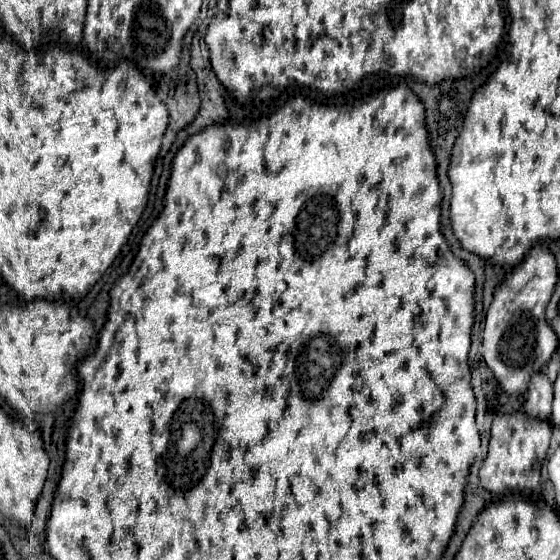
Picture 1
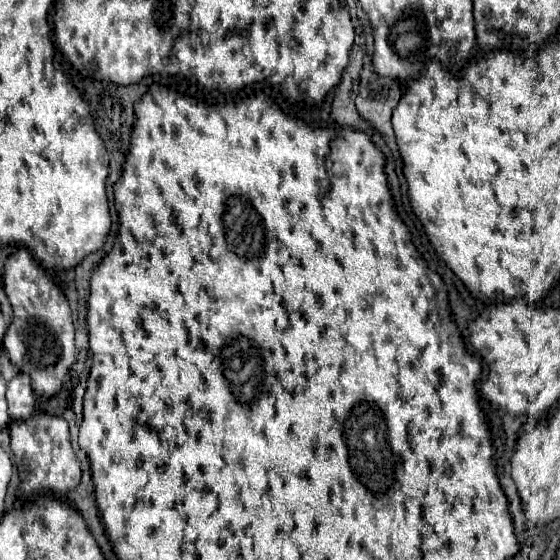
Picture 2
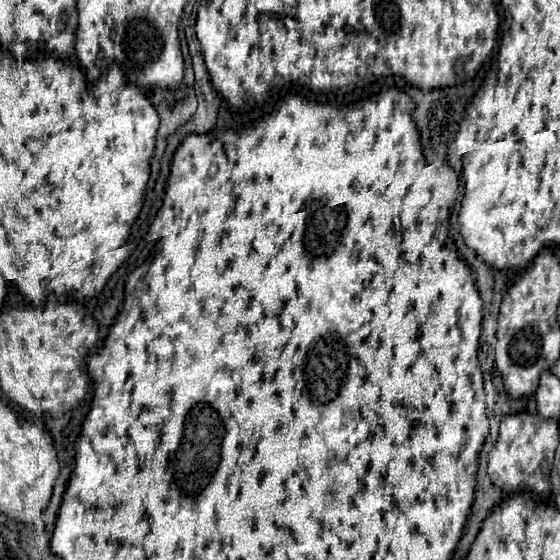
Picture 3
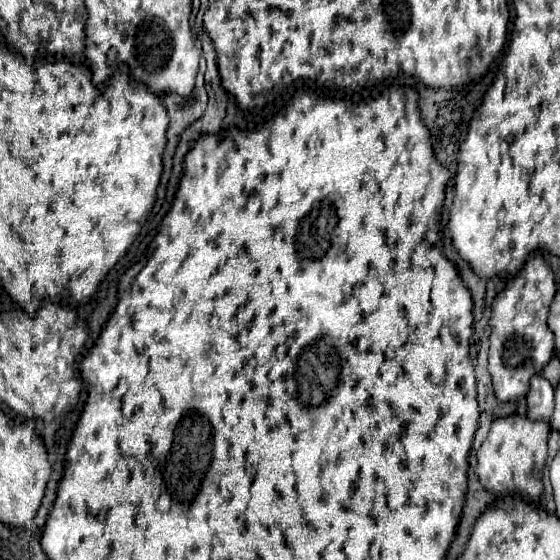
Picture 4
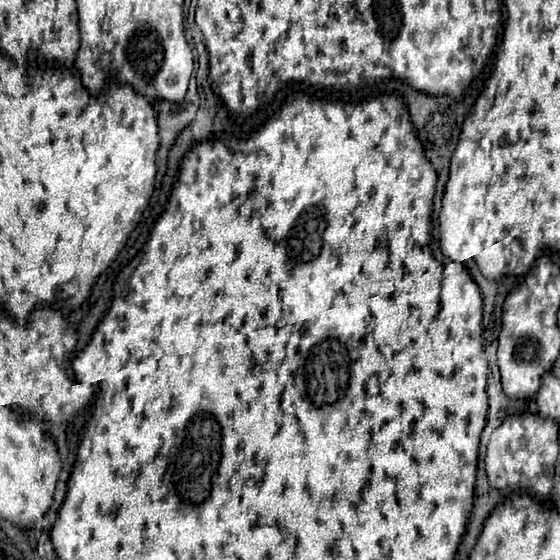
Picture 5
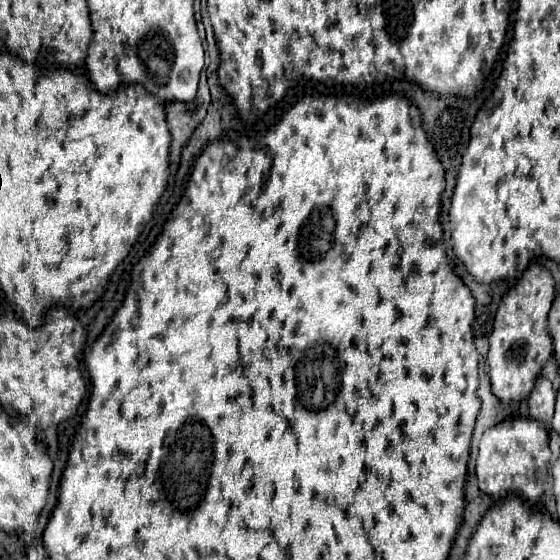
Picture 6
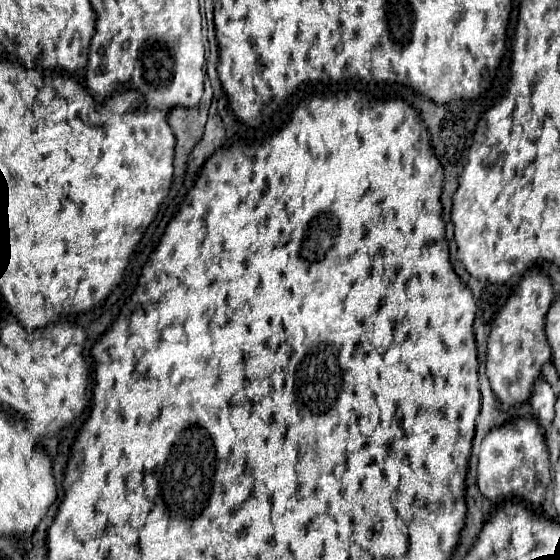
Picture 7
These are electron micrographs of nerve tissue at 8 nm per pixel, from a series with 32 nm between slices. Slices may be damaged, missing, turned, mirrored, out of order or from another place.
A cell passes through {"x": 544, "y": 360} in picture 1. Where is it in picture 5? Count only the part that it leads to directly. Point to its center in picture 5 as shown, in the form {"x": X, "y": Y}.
{"x": 529, "y": 341}

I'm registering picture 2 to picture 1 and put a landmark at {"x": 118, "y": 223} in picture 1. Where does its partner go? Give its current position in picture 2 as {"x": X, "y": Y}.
{"x": 441, "y": 223}

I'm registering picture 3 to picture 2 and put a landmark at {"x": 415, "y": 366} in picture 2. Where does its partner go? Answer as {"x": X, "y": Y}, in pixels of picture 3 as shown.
{"x": 153, "y": 364}

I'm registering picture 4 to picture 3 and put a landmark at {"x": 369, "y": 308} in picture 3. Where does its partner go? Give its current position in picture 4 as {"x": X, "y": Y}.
{"x": 360, "y": 310}

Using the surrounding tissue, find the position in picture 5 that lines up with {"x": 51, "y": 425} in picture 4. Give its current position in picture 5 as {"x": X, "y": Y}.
{"x": 60, "y": 422}

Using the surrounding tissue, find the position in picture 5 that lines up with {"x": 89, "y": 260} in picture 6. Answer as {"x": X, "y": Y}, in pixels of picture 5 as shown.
{"x": 80, "y": 263}

